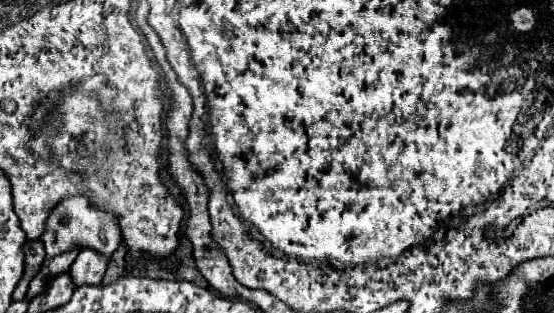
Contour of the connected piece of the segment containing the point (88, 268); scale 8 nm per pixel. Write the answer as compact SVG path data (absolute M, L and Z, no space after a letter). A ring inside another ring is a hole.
M81 247L69 273L73 273L75 285L97 285L105 275L107 263L109 263L109 255L97 253L91 247Z

